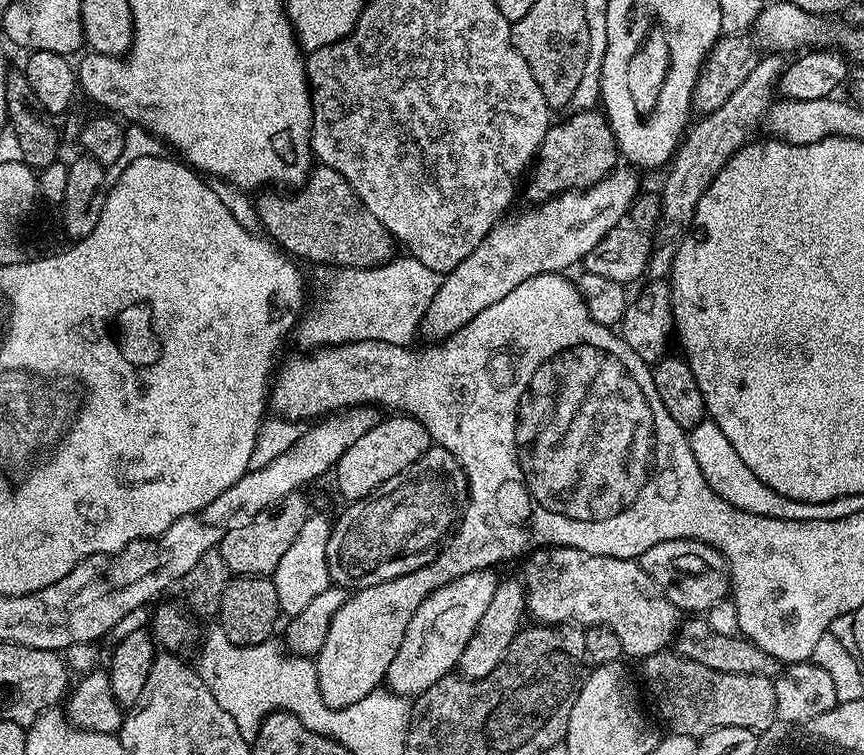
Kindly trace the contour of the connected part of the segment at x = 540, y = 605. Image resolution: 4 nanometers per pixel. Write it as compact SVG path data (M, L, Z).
M537 548L523 561L524 576L522 575L522 583L524 586L524 595L526 597L526 612L529 617L533 616L533 621L541 624L570 624L573 626L599 626L601 628L609 628L614 630L614 634L618 634L618 642L622 642L622 650L624 656L636 656L635 658L643 658L654 654L655 652L665 651L675 641L676 630L682 623L681 609L674 607L670 602L670 598L664 596L662 589L654 582L654 578L650 578L650 574L646 574L646 570L642 570L642 566L635 560L623 560L622 558L610 558L609 556L599 556L598 554L586 554L577 548Z

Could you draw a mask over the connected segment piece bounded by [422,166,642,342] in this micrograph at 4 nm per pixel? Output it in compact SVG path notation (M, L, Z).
M617 166L607 176L603 176L597 184L563 192L562 195L554 196L551 200L537 203L528 213L520 212L517 216L509 215L501 219L500 223L492 227L490 234L486 234L482 242L478 242L475 250L466 258L462 258L462 262L458 262L453 272L447 273L441 279L438 294L434 294L434 302L430 302L430 310L426 310L424 315L423 335L428 335L427 339L432 342L445 340L458 330L462 330L466 322L470 322L470 318L478 318L478 314L482 314L486 306L494 306L494 302L506 298L510 290L522 286L526 278L541 276L543 272L560 274L568 270L564 268L572 268L575 264L577 267L584 256L590 254L590 250L594 250L594 246L598 246L598 242L602 242L606 234L610 234L610 230L621 227L622 221L627 217L636 197L642 191L640 180L635 174L637 175L631 167Z

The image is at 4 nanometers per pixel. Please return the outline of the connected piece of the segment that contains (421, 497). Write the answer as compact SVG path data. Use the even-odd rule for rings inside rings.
M430 446L426 454L422 454L418 462L402 470L402 474L390 478L371 496L351 501L347 505L348 509L340 517L335 517L330 542L326 542L329 581L340 588L359 590L393 580L402 574L410 574L426 566L436 556L445 537L455 529L467 503L468 478L458 458L454 458L450 450Z

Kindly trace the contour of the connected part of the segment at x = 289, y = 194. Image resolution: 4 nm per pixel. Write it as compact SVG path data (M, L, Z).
M317 163L308 173L307 180L295 190L264 190L254 201L260 215L260 228L268 231L267 239L289 257L313 260L316 264L332 264L336 268L377 268L393 259L394 241L386 226L366 210L350 182L346 182L338 170L330 170L330 166Z

